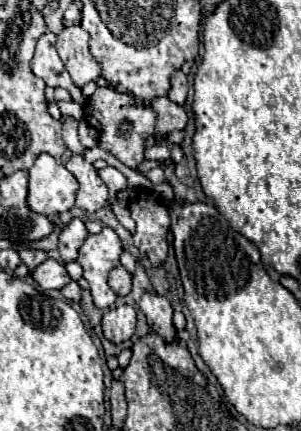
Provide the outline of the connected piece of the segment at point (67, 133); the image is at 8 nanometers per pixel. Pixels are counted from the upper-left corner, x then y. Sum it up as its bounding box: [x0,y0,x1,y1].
[60,120,84,155]

